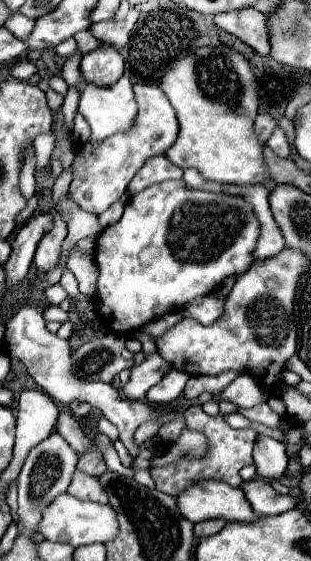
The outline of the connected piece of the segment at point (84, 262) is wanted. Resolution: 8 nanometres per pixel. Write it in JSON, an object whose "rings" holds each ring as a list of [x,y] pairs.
{"rings":[[[72,247],[70,257],[68,257],[68,269],[78,279],[80,293],[92,293],[92,291],[96,291],[98,269],[96,269],[96,263],[94,263],[92,255],[80,255],[76,251],[76,247]]]}

